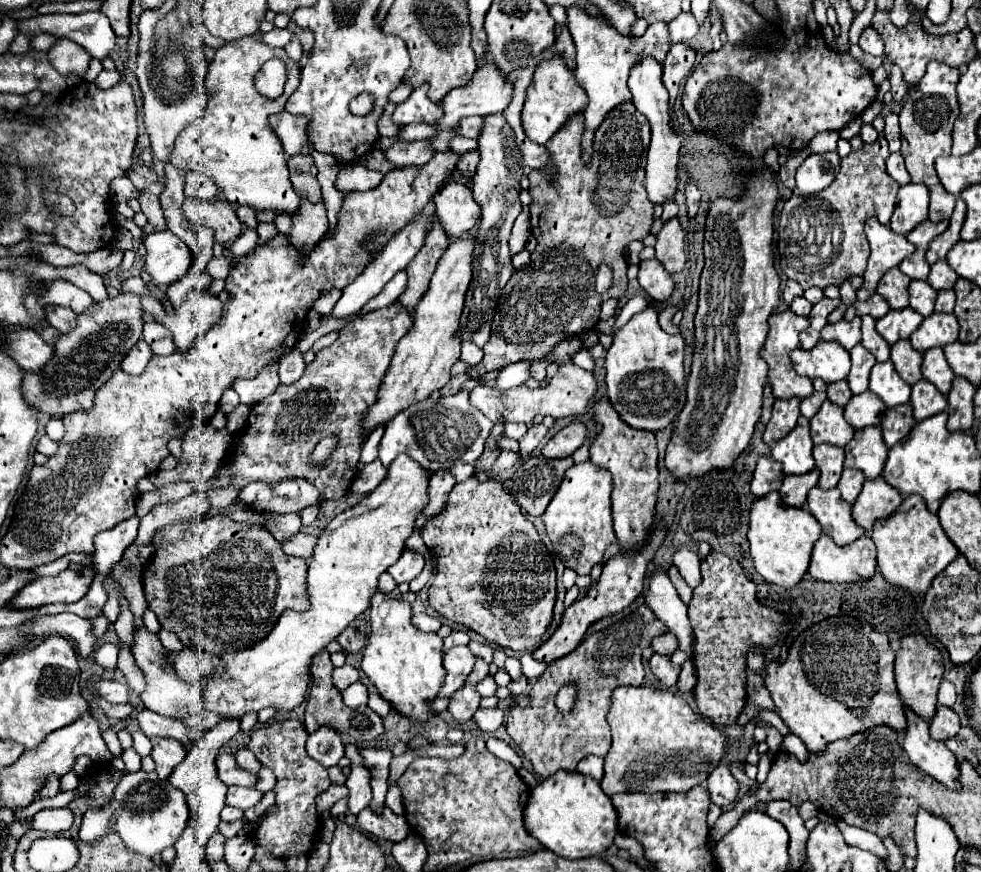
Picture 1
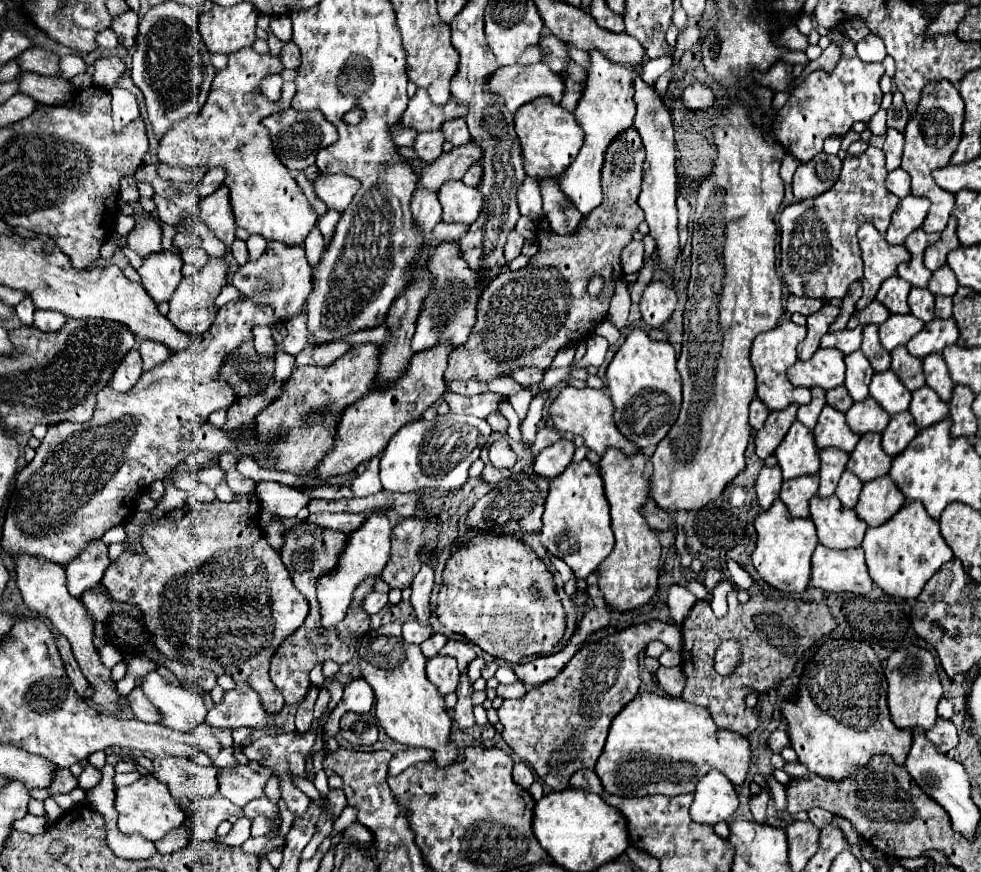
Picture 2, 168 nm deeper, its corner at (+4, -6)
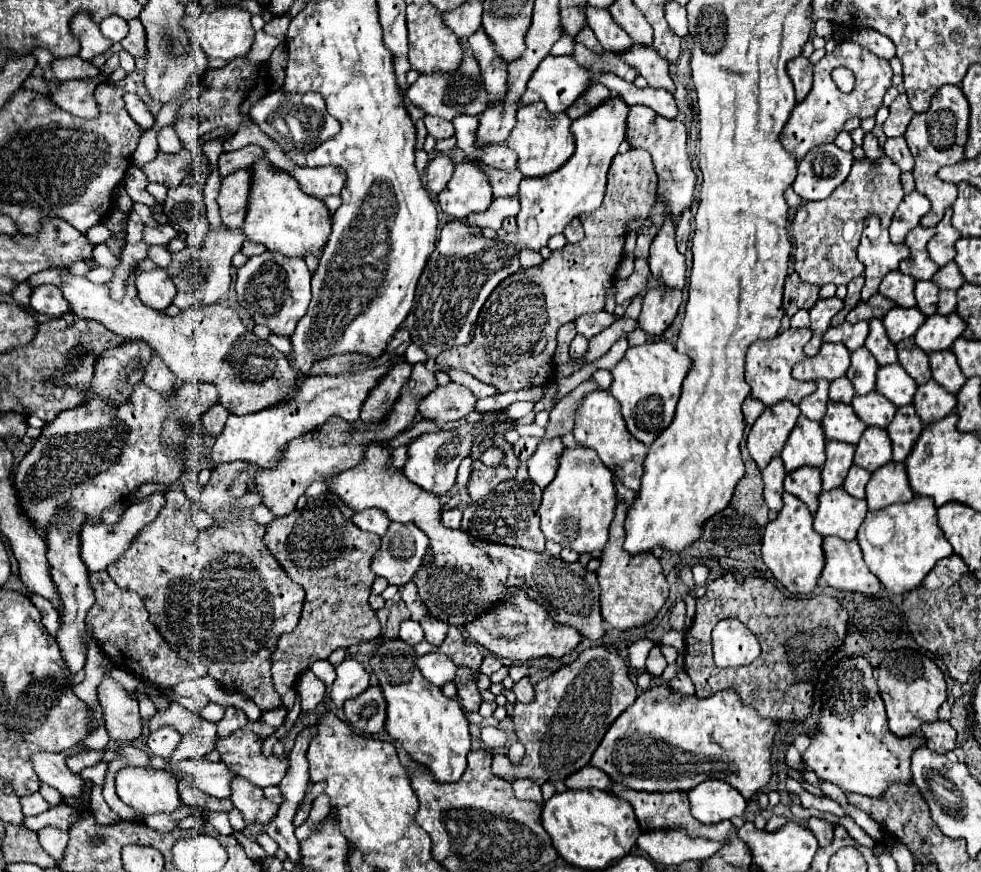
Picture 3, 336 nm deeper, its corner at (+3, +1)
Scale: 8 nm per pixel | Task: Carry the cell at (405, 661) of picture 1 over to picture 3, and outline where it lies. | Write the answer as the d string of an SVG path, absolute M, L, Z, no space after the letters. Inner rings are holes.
M381 638L373 648L371 668L387 702L385 730L393 740L401 742L411 760L429 766L435 780L457 782L467 768L467 754L471 750L467 718L459 702L447 698L441 688L421 676L415 658L417 654L411 644L405 644L401 638Z

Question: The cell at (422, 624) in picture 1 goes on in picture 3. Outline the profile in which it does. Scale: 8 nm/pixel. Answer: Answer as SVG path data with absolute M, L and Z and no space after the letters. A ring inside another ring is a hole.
M403 620L403 622L401 622L401 632L399 632L399 636L401 636L405 642L409 642L411 646L415 646L417 642L423 640L423 628L421 628L419 622L415 622L415 620Z

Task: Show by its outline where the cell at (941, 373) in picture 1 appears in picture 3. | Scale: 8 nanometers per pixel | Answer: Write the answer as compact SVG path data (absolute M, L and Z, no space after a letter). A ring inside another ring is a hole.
M939 350L939 352L931 352L929 354L929 364L931 364L931 372L933 372L933 380L937 384L941 384L947 392L955 394L963 384L965 384L965 376L957 364L957 358L951 350Z

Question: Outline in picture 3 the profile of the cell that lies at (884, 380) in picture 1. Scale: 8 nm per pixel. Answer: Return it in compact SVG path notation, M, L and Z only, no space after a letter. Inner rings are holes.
M895 362L895 364L879 368L875 390L879 394L883 394L887 400L891 400L897 408L901 408L905 404L911 404L913 394L917 390L917 384L903 370L903 366L899 362Z

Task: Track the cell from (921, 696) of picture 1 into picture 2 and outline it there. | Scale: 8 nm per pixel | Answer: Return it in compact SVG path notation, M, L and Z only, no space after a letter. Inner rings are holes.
M908 647L894 651L884 667L888 681L888 709L898 729L928 729L936 723L936 705L942 699L942 685L936 671L936 659L928 649Z

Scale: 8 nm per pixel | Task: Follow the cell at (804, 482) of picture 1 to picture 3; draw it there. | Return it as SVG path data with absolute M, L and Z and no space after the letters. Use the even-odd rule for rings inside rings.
M803 466L785 476L785 492L797 496L807 504L809 512L817 512L817 496L821 494L821 470Z

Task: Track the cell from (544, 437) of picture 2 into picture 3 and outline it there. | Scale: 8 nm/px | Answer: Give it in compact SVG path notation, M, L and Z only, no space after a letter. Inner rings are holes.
M587 380L587 382L579 384L571 394L567 394L565 398L561 398L561 402L557 402L557 406L555 406L553 412L551 412L549 424L545 426L545 438L547 438L547 440L557 438L557 436L565 436L567 432L571 432L577 404L579 404L581 398L583 398L587 392L591 392L591 390L597 390L597 386L595 386L591 380Z

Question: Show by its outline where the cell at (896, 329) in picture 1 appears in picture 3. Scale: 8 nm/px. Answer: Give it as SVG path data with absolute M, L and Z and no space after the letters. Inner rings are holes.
M901 306L891 308L891 312L885 314L885 318L883 318L887 336L893 344L897 344L905 338L911 338L923 322L925 322L925 316L921 314L919 308L901 308Z

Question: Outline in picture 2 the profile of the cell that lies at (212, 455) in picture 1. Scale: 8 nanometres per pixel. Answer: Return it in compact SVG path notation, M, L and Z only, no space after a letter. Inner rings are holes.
M274 381L272 385L268 385L264 389L264 393L260 395L254 395L254 397L244 397L244 399L238 399L230 409L228 409L228 421L226 421L226 427L224 431L230 431L230 429L236 429L240 425L246 425L246 423L252 423L254 417L266 409L270 403L274 403L278 399L278 395L282 393L282 385L286 381Z

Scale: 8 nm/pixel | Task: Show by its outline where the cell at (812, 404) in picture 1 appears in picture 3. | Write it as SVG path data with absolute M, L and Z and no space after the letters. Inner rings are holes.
M823 378L817 380L817 390L799 404L801 414L805 414L809 420L821 420L825 416L825 406L829 400L827 392L829 392L829 380Z

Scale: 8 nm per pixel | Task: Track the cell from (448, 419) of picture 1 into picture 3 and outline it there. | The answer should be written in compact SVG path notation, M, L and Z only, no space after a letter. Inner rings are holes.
M463 422L463 426L459 426L459 430L437 430L437 432L429 432L423 434L419 438L415 438L409 446L407 446L407 462L401 468L401 472L405 474L405 478L413 484L417 484L419 488L433 492L433 494L445 494L453 484L455 484L455 476L457 476L457 468L461 464L461 460L465 456L471 456L471 448L475 444L475 440L483 434L485 424L483 422Z

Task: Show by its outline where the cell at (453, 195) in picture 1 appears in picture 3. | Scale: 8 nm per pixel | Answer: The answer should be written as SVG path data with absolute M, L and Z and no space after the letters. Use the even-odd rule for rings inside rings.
M457 164L445 190L439 194L439 206L445 214L463 220L469 212L485 212L493 200L487 176L473 164Z

